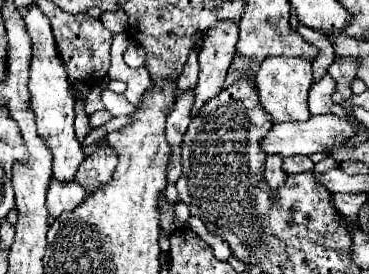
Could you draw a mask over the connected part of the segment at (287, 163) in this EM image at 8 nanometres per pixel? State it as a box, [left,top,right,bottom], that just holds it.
[283,156,313,176]

